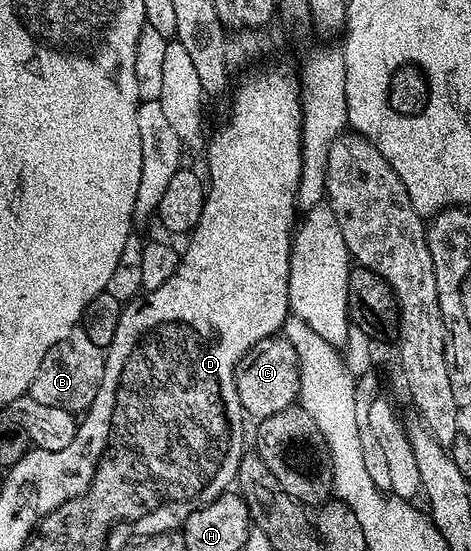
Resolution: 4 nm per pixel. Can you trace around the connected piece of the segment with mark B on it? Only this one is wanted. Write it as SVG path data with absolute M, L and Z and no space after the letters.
M80 326L73 328L62 342L48 351L46 358L42 358L42 366L38 366L38 374L32 379L30 395L45 406L58 407L73 414L87 413L98 394L98 386L102 386L105 355L105 349L94 346Z

